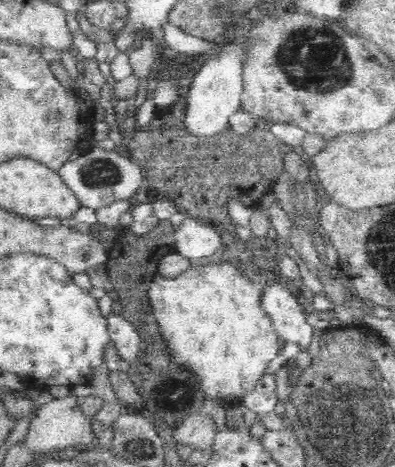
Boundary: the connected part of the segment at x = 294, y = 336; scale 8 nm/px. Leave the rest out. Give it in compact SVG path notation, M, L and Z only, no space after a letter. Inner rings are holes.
M284 284L266 285L263 290L261 298L262 306L268 313L268 316L270 316L278 338L281 338L286 343L294 342L301 350L308 350L313 340L314 331L313 327L306 321L308 314L302 310L302 306L298 303L296 297Z

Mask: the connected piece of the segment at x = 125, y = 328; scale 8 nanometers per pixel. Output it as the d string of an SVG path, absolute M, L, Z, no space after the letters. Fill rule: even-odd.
M110 311L107 318L108 330L117 354L126 362L133 363L141 350L142 338L136 327L122 314Z

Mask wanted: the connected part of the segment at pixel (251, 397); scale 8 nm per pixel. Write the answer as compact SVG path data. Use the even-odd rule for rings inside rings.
M264 374L252 390L248 390L242 399L243 406L246 406L250 411L257 416L274 412L274 407L277 404L277 386L276 375Z

